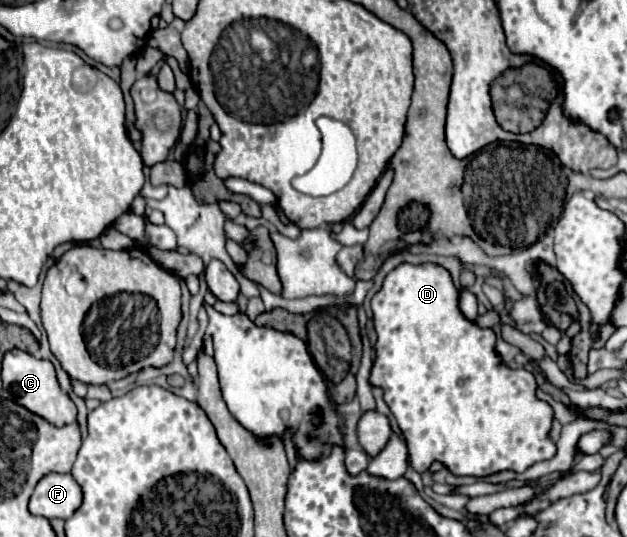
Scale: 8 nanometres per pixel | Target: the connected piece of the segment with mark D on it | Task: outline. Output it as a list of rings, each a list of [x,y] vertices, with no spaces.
[[[402,264],[402,266],[398,266],[396,270],[392,270],[386,276],[382,290],[372,298],[372,312],[374,312],[374,326],[376,326],[378,342],[376,342],[376,360],[374,360],[372,372],[370,372],[370,384],[384,390],[384,400],[386,400],[388,408],[392,410],[392,414],[396,416],[398,426],[406,438],[410,462],[412,462],[414,470],[426,470],[436,460],[436,462],[444,464],[456,476],[486,478],[490,474],[504,472],[504,470],[524,472],[532,464],[542,462],[542,460],[550,460],[556,454],[556,444],[550,440],[554,410],[546,402],[540,402],[536,398],[534,374],[528,370],[508,370],[506,366],[500,366],[502,362],[494,350],[494,344],[496,344],[494,332],[492,330],[480,330],[474,322],[464,318],[464,314],[458,308],[458,288],[452,284],[450,274],[444,268],[440,268],[436,264],[422,264],[422,266]]]

